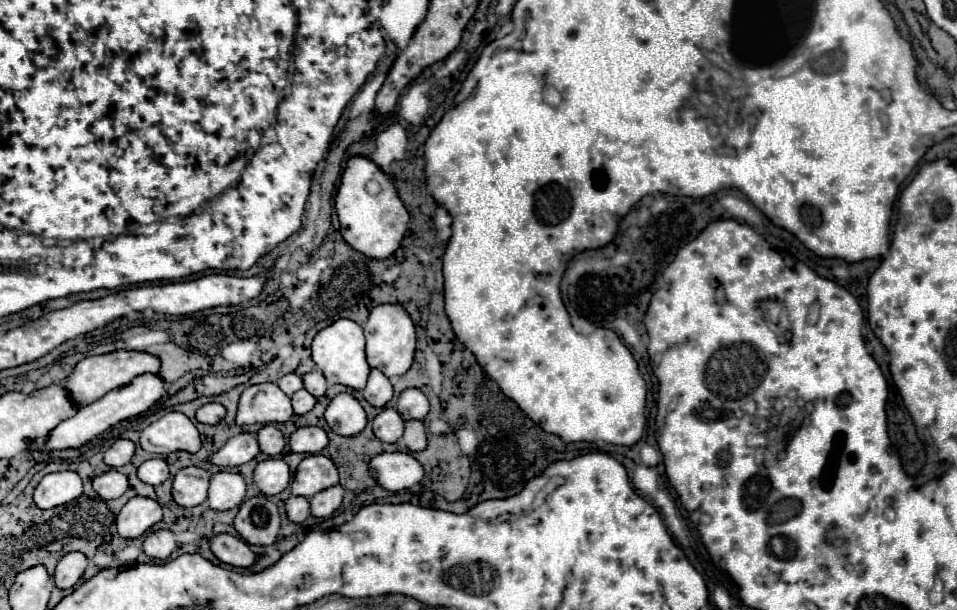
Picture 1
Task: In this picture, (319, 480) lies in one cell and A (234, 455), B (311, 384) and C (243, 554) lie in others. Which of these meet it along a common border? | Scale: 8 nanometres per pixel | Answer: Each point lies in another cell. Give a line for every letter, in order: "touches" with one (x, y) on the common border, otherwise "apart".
A: apart
B: apart
C: apart

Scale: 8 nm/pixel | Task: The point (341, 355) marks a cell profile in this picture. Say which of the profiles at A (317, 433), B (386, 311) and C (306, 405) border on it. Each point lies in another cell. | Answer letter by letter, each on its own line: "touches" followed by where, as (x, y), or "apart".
A: apart
B: touches (364, 346)
C: apart

